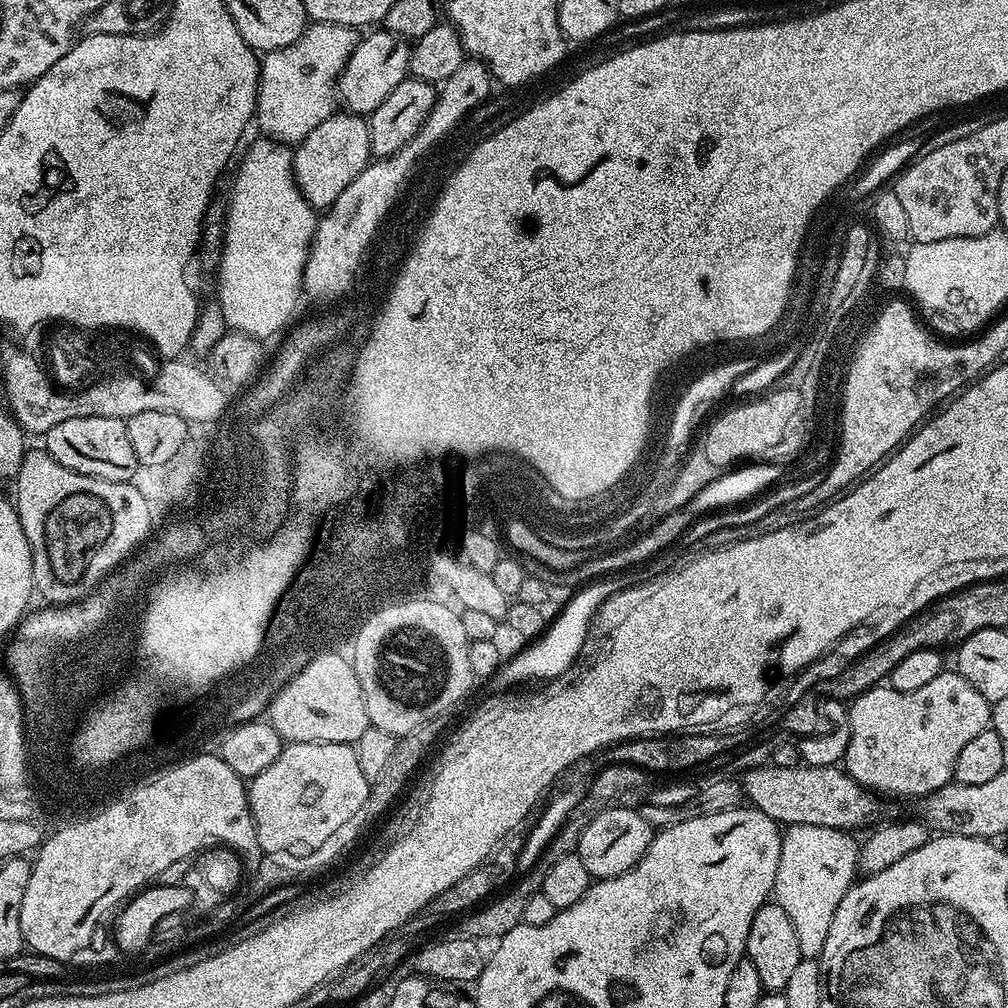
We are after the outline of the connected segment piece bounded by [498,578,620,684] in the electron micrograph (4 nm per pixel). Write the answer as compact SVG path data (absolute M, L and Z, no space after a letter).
M600 578L595 582L589 582L579 589L568 600L568 605L560 612L556 621L549 623L541 636L536 637L524 649L505 663L498 673L498 680L504 684L520 684L523 680L540 680L536 682L547 682L563 676L569 671L567 669L576 660L576 655L584 648L588 640L588 627L596 616L596 611L611 598L620 588L616 578Z

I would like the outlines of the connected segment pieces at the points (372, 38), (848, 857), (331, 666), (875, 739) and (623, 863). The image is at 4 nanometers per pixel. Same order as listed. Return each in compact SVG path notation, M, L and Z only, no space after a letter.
M387 30L372 32L361 39L348 56L338 81L338 100L349 113L371 114L394 91L398 82L409 79L408 63L412 57L409 41Z
M801 824L791 825L781 835L774 902L794 922L801 957L819 957L822 946L826 946L826 934L830 934L830 922L834 922L834 910L857 879L860 844L852 836L839 828Z
M321 651L297 677L273 697L266 713L281 740L294 744L351 744L369 728L362 686L347 655Z
M955 670L940 672L934 682L909 692L894 690L891 686L871 688L851 701L849 708L852 709L848 712L846 723L850 730L850 742L842 761L844 771L873 794L901 796L904 800L911 796L923 798L953 783L954 762L958 762L959 752L977 734L989 731L992 713L991 703Z
M607 808L592 819L586 830L582 830L575 855L582 858L582 866L586 866L588 873L596 880L609 880L618 874L626 874L626 870L640 861L653 835L653 826L636 808Z

